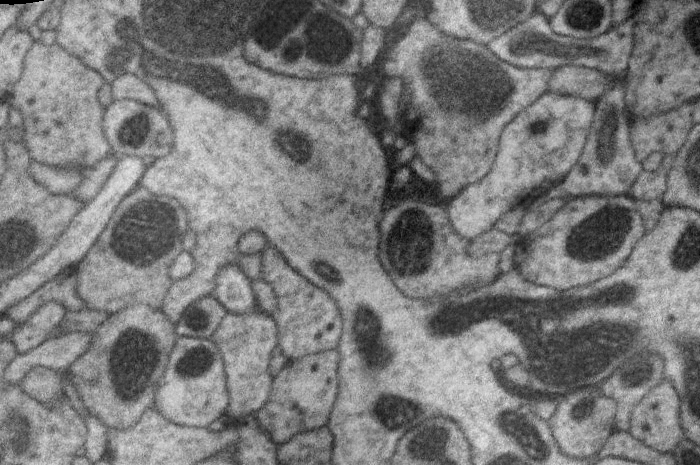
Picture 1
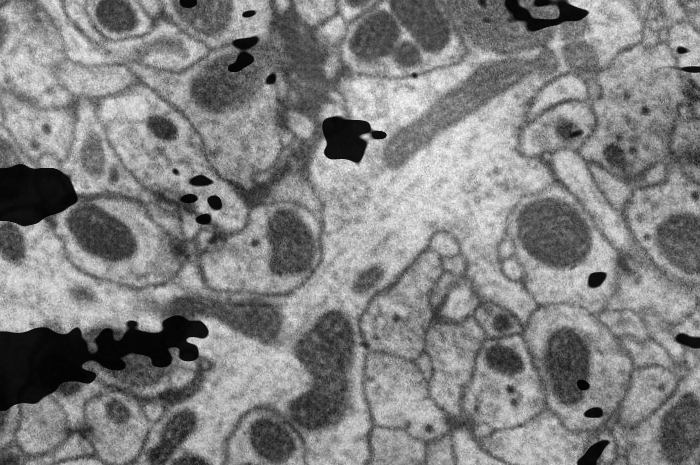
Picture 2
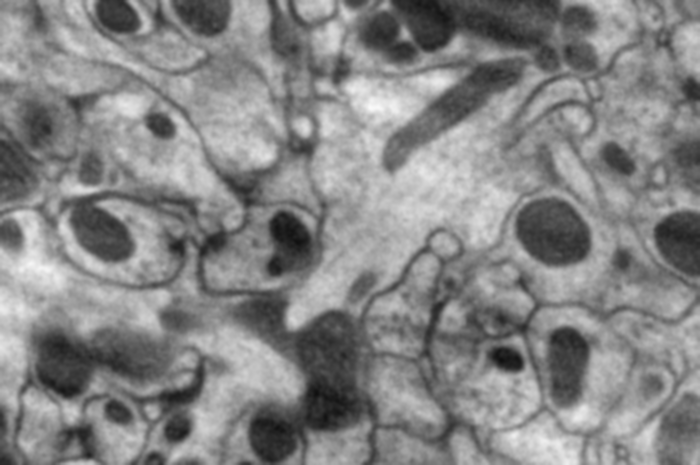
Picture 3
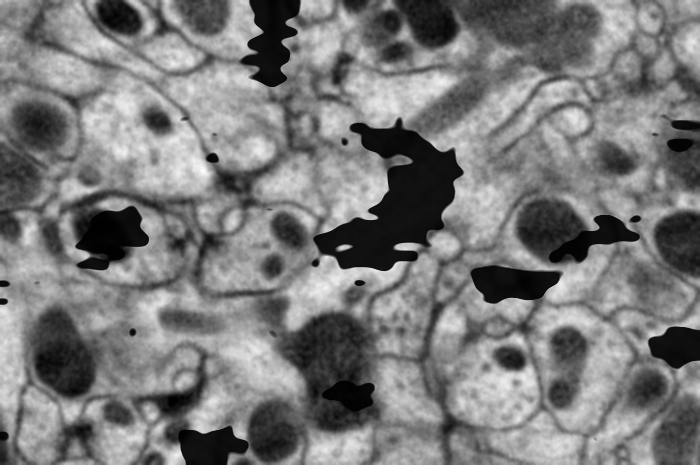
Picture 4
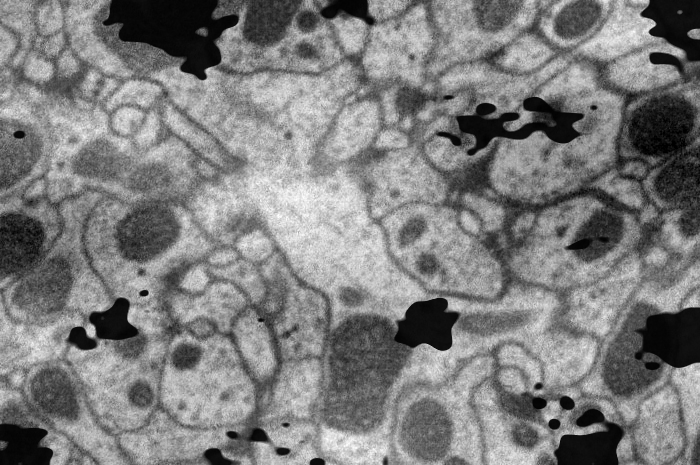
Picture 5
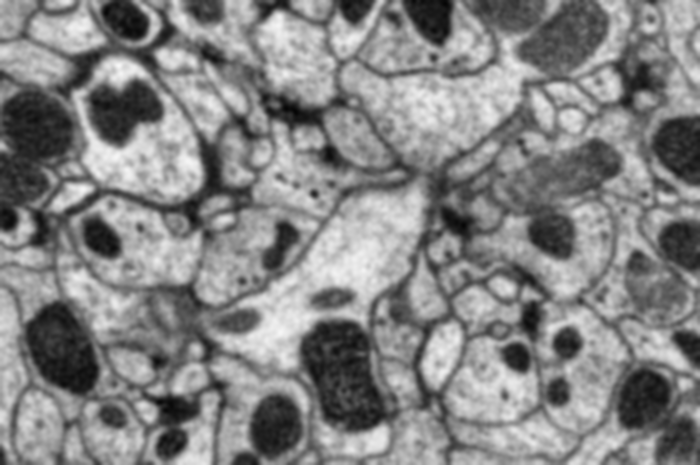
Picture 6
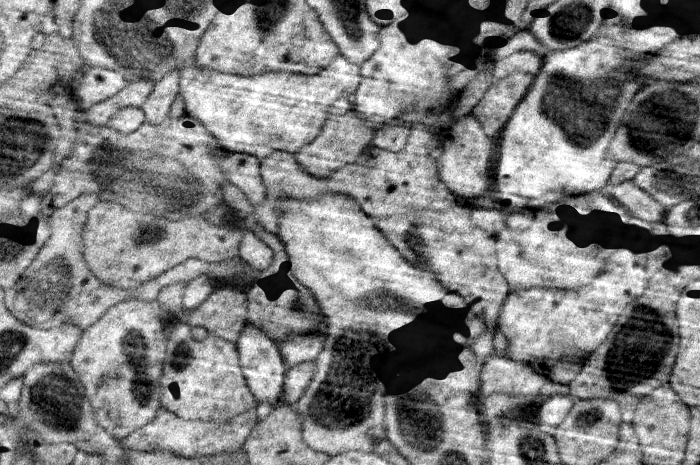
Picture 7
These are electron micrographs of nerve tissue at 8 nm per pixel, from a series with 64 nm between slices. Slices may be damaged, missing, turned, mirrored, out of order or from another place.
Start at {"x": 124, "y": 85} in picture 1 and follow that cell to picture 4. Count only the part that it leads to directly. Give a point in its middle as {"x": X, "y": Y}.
{"x": 560, "y": 92}

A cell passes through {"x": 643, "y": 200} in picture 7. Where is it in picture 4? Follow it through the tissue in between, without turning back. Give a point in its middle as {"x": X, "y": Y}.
{"x": 91, "y": 178}

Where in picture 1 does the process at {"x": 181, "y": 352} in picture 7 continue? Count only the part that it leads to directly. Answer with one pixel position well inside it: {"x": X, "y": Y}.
{"x": 192, "y": 392}

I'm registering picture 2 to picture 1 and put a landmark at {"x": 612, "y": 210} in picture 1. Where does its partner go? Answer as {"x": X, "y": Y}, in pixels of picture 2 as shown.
{"x": 87, "y": 210}

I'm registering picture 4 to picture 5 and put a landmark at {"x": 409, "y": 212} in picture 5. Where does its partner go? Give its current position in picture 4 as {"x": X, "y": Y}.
{"x": 290, "y": 212}

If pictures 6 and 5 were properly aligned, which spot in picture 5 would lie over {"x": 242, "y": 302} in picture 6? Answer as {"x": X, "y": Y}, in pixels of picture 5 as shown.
{"x": 457, "y": 302}

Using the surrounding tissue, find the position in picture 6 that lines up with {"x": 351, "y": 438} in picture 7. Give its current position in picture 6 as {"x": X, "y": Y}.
{"x": 348, "y": 438}

